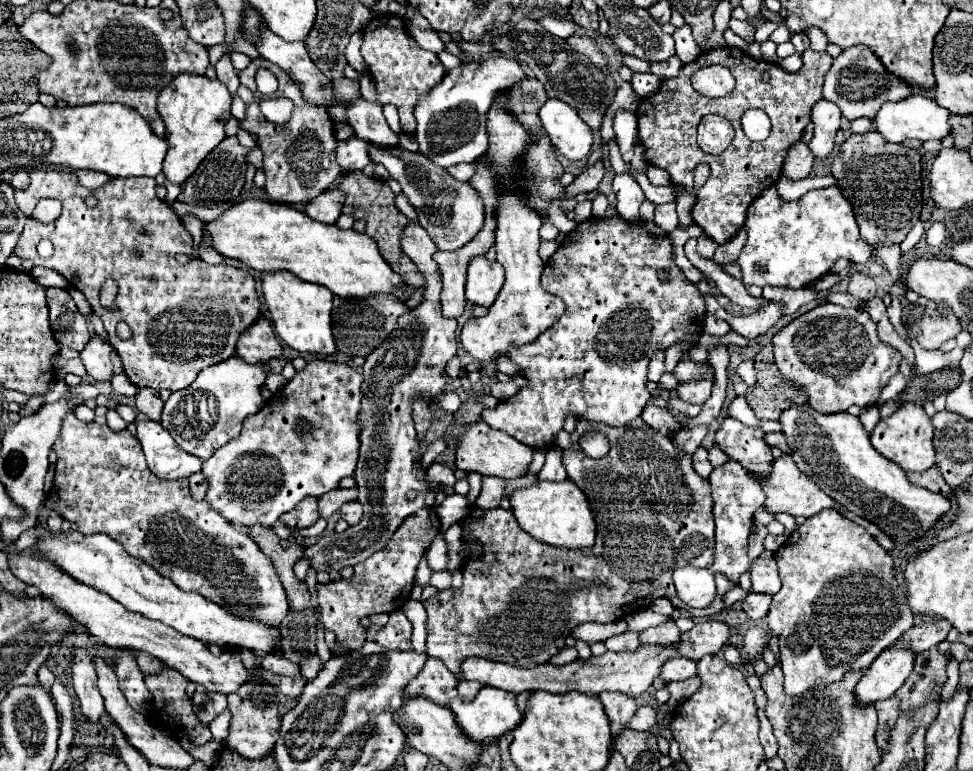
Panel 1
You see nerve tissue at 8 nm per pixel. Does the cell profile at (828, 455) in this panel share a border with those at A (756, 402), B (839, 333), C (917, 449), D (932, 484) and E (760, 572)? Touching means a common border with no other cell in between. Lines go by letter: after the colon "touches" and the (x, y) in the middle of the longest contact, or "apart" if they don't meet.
A: touches (789, 407)
B: touches (825, 413)
C: touches (885, 457)
D: touches (926, 488)
E: apart

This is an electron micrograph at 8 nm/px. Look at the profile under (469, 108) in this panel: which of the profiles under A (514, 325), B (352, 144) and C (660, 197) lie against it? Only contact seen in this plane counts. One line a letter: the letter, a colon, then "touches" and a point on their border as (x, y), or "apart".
A: touches (486, 119)
B: apart
C: apart

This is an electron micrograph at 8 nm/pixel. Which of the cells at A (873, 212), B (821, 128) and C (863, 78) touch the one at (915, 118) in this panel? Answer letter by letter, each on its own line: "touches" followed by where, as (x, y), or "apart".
A: touches (885, 138)
B: apart
C: touches (892, 100)

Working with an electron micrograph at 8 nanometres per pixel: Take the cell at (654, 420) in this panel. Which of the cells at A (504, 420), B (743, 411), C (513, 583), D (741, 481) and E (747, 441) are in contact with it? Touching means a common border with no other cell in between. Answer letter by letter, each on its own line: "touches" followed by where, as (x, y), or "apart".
A: touches (644, 407)
B: apart
C: touches (654, 429)
D: apart
E: apart

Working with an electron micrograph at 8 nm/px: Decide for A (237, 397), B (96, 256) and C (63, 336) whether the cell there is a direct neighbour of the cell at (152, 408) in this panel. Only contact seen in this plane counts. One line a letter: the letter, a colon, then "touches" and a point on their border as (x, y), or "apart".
A: touches (161, 411)
B: touches (148, 386)
C: apart

